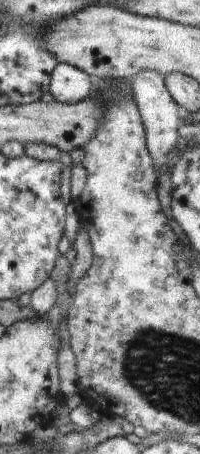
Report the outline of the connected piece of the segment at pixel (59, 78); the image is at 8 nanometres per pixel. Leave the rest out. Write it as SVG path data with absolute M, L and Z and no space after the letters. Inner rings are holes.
M57 63L52 70L49 92L55 101L75 104L87 100L94 90L94 79L79 70L79 67Z

